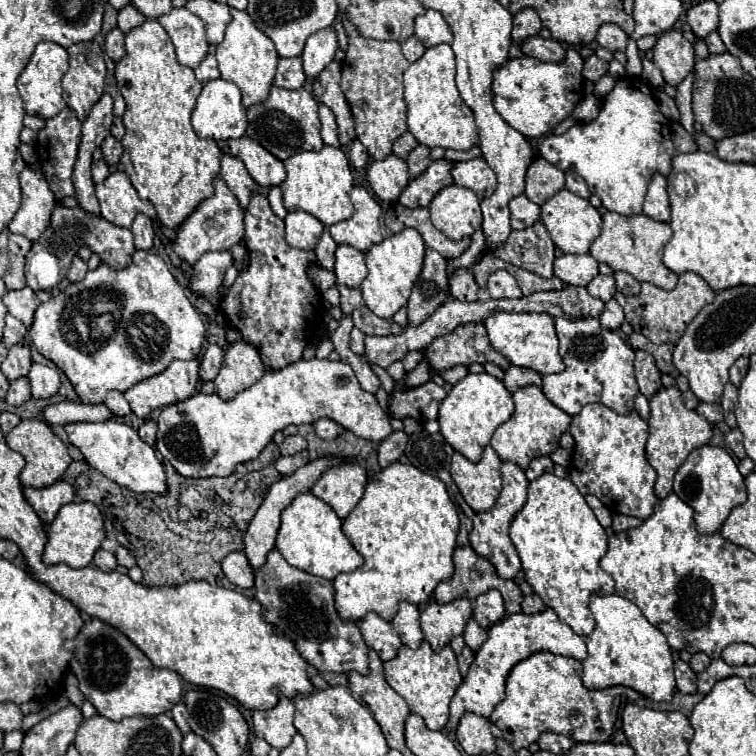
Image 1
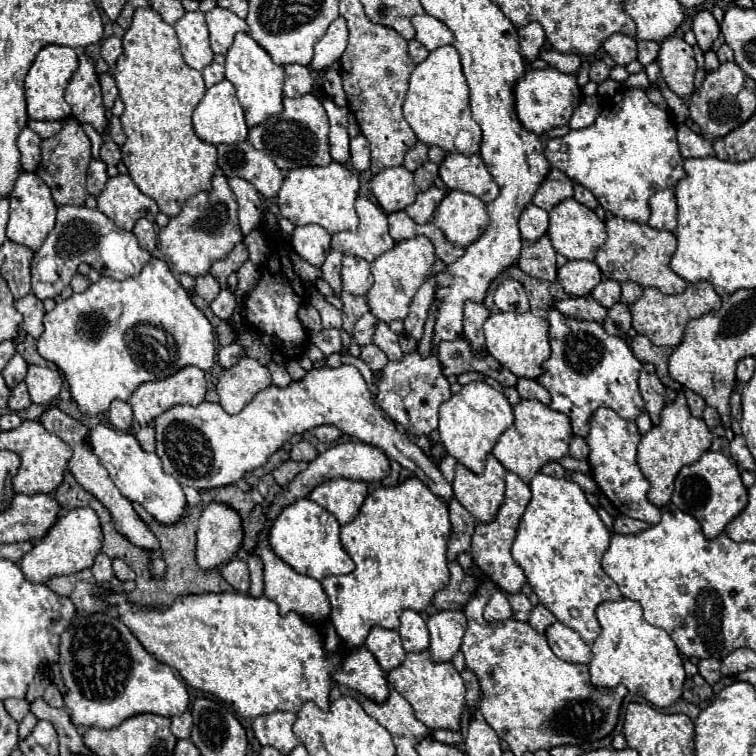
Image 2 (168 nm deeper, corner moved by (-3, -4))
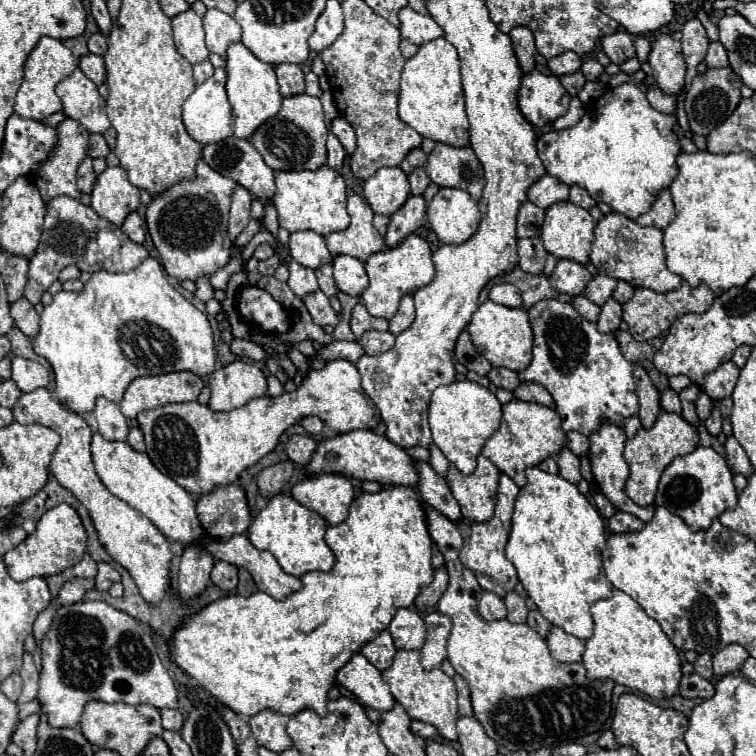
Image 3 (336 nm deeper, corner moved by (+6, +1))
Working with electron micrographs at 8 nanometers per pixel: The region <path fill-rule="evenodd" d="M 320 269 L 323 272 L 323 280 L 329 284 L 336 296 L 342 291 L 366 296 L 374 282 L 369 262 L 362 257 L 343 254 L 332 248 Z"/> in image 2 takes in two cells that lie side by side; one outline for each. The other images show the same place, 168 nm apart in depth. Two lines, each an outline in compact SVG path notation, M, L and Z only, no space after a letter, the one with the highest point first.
M330 248L327 253L327 258L324 260L320 269L323 272L323 280L329 284L333 289L334 294L340 295L342 293L342 281L341 281L341 267L344 254L336 249Z
M344 254L340 275L342 291L351 295L366 296L374 282L370 263L356 255Z

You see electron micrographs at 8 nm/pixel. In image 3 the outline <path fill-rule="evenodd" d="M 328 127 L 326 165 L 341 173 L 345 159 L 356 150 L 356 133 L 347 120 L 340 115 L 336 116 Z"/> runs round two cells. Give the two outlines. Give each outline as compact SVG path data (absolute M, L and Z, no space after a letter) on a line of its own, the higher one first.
M338 115L328 127L329 133L334 134L342 144L342 147L346 149L347 155L354 153L354 150L356 150L356 133L347 120Z
M329 133L327 138L327 162L326 165L332 170L341 173L345 159L348 158L346 149L342 147L338 138L334 134Z

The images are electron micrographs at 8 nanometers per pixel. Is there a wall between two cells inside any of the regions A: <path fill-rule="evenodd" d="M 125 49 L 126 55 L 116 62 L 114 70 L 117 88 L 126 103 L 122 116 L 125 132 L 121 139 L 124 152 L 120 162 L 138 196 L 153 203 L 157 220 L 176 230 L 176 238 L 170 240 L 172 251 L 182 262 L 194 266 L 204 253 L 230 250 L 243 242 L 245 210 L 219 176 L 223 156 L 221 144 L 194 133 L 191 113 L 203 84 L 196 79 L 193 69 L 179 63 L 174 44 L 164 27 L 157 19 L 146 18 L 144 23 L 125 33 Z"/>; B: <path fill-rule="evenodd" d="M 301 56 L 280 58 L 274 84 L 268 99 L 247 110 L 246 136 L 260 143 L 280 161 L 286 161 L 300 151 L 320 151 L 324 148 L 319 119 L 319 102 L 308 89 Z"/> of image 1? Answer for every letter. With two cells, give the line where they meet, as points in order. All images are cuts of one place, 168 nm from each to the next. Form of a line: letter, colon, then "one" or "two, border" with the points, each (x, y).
A: two, border (219, 176), (212, 180), (213, 192), (193, 209), (177, 227), (177, 230)
B: two, border (273, 85), (276, 84), (290, 89), (306, 87)

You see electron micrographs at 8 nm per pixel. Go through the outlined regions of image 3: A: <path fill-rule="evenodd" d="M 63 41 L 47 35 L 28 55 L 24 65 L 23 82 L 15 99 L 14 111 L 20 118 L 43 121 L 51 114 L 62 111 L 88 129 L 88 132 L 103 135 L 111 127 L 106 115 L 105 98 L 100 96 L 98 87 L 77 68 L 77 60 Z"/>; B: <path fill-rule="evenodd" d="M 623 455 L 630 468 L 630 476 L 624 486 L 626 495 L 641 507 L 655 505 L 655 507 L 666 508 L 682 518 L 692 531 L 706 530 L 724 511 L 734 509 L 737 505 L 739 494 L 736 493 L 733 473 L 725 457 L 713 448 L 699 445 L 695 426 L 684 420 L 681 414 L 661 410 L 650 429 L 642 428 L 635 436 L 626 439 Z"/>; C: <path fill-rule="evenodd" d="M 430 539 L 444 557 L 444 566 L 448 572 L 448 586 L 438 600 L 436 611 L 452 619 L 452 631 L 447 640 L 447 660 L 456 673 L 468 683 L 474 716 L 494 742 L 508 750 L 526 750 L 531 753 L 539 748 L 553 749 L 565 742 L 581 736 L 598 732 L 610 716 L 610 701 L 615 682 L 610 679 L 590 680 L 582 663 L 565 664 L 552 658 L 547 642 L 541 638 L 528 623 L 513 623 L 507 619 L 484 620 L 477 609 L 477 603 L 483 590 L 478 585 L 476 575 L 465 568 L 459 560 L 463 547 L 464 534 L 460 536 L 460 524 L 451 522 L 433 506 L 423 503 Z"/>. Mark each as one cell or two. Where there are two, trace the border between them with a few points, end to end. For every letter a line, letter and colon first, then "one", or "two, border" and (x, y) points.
A: two, border (76, 66), (73, 72), (64, 77), (54, 88), (62, 105), (61, 110)
B: two, border (698, 445), (688, 453), (678, 455), (661, 472), (657, 481), (653, 504)
C: one

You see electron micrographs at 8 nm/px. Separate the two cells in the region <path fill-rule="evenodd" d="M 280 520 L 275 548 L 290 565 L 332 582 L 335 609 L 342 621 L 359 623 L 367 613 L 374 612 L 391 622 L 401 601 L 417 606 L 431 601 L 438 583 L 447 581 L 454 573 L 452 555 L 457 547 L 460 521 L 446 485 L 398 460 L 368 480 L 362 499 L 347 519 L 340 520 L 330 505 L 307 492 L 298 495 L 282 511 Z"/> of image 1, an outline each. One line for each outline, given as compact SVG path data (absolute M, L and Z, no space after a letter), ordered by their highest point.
M396 460L368 480L364 495L347 519L342 520L342 531L352 547L362 555L364 564L356 571L340 573L332 580L334 604L342 621L359 623L367 613L374 612L385 621L396 616L401 601L421 605L432 600L434 589L454 573L452 555L455 551L460 521L446 485L417 467Z
M313 493L298 495L280 516L280 529L276 535L275 548L284 556L287 563L306 571L310 575L322 577L332 582L340 573L356 571L364 564L362 555L352 547L342 531L342 520L334 509Z

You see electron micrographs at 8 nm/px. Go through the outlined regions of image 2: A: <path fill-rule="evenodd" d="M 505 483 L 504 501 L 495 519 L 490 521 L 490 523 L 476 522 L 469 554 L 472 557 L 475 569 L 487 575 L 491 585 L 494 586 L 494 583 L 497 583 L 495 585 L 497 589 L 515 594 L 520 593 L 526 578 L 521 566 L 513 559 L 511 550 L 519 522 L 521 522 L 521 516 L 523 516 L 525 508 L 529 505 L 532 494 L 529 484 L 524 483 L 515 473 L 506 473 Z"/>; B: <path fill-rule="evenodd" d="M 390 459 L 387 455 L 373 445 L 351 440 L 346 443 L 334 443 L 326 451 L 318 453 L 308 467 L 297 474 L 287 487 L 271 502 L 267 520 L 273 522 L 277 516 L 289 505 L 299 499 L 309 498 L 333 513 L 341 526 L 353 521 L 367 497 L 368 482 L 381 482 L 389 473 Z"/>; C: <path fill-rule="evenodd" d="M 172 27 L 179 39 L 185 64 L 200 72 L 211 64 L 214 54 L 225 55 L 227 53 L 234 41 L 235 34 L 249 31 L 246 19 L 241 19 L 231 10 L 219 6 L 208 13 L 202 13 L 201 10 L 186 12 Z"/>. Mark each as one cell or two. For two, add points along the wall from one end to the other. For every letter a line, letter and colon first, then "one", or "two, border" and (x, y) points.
A: one
B: two, border (367, 482), (365, 480), (343, 477), (330, 478), (317, 484), (308, 494), (309, 497)
C: two, border (204, 13), (204, 20), (209, 33), (209, 45), (214, 53)

